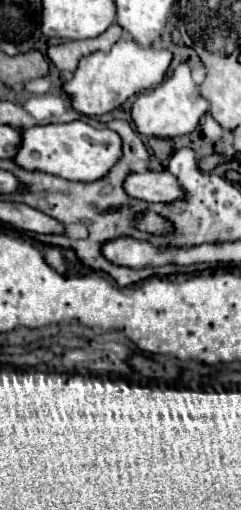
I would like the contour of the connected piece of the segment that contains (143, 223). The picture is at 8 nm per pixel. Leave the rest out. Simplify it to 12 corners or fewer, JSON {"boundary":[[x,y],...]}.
{"boundary":[[152,213],[136,217],[136,227],[154,235],[172,231],[170,221]]}

